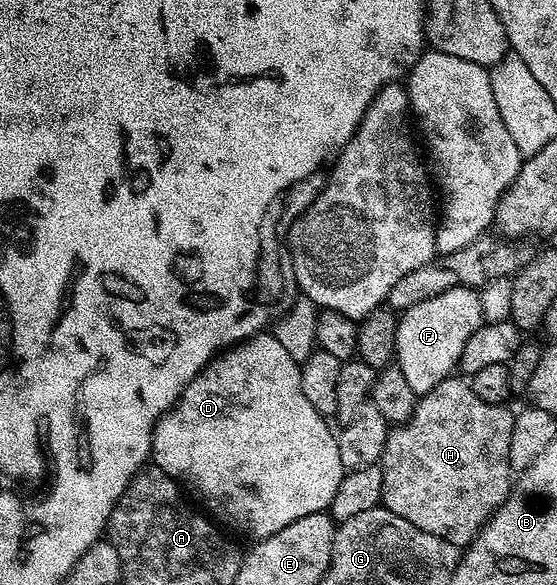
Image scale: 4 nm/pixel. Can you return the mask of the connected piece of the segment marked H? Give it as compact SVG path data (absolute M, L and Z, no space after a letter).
M459 375L446 377L441 383L437 383L437 387L433 387L433 391L422 394L416 400L415 410L408 421L403 425L394 426L387 434L387 442L381 462L383 470L382 508L393 511L393 515L401 515L401 519L405 519L405 523L413 523L413 527L421 527L421 531L429 531L429 535L437 535L441 539L460 547L470 545L471 540L482 531L484 523L502 507L505 499L511 494L513 470L509 463L509 439L513 435L515 413L509 410L510 408L507 405L485 403L485 399L479 398L477 391L473 391L470 380Z

